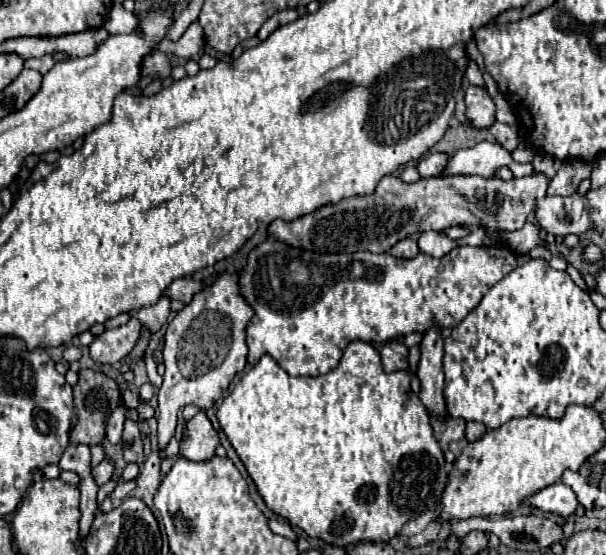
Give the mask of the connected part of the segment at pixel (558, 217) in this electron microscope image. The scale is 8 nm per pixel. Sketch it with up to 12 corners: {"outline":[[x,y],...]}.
{"outline":[[546,196],[540,228],[554,236],[588,230],[588,198]]}

